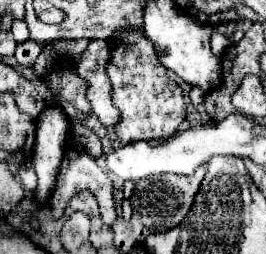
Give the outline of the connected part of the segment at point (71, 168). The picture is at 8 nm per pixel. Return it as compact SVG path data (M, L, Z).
M69 154L63 158L55 190L49 198L53 216L61 218L69 200L81 190L89 190L95 194L95 198L99 202L103 224L111 226L117 218L111 178L105 170L101 170L97 166L97 162L89 154Z

